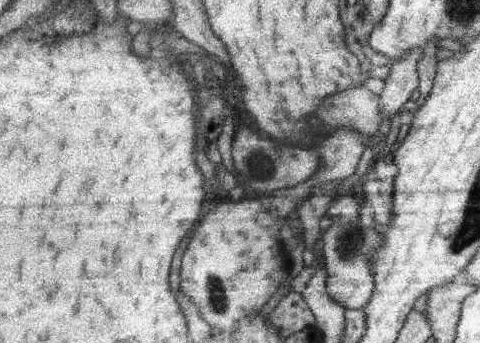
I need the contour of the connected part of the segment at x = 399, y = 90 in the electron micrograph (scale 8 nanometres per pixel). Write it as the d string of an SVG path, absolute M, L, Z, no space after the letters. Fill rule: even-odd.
M419 46L402 60L395 61L393 71L390 78L387 78L386 86L381 94L382 109L388 117L387 123L404 110L404 106L410 102L412 94L420 88L418 64L424 56L426 56L424 46Z

